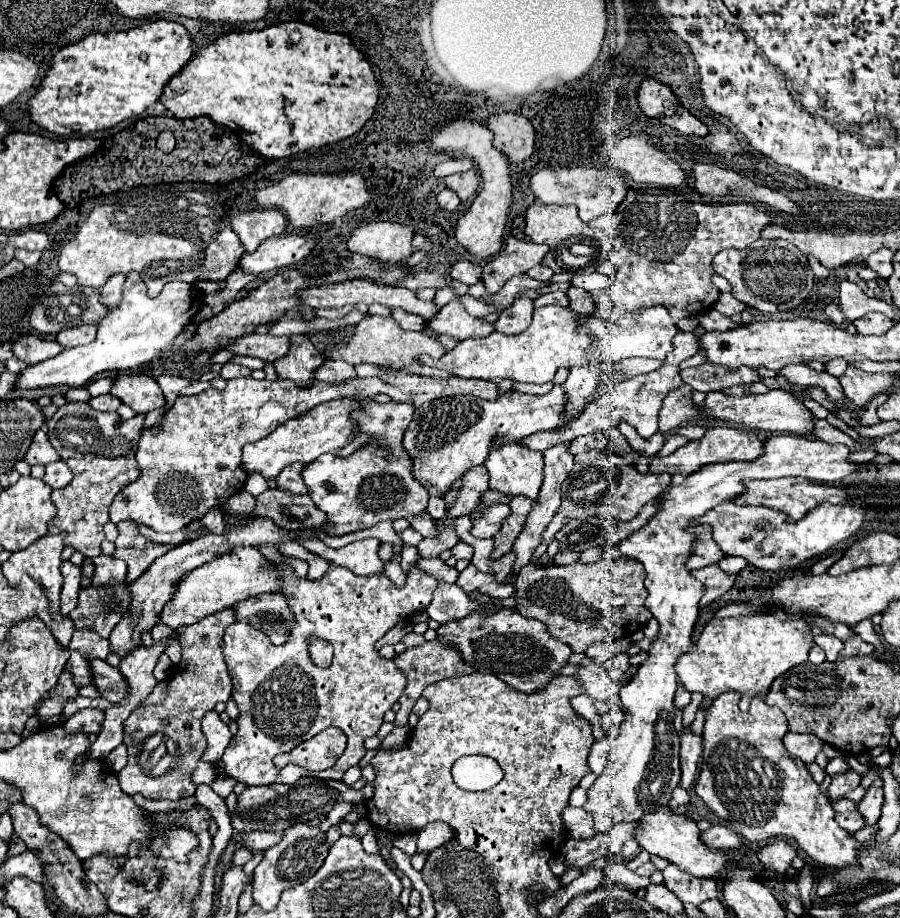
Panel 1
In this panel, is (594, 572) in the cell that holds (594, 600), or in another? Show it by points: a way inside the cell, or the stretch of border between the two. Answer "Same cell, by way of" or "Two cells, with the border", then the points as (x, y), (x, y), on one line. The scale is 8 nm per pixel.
Same cell, by way of (582, 582)

